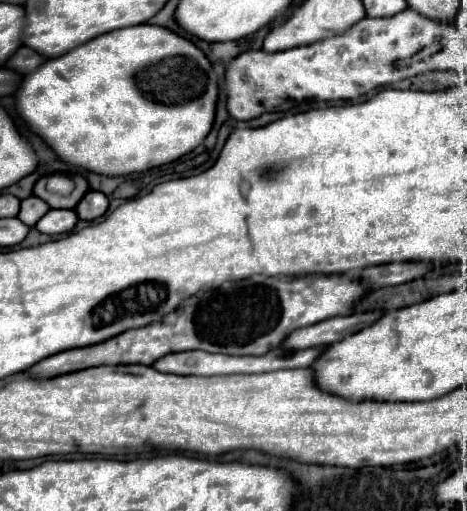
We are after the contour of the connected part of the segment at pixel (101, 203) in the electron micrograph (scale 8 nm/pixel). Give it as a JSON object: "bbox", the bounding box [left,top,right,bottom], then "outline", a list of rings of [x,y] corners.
{"bbox":[75,191,109,221],"outline":[[[87,191],[85,197],[79,201],[79,205],[75,207],[75,213],[83,221],[93,221],[93,219],[101,217],[107,211],[107,207],[109,207],[107,195],[99,193],[99,191]]]}

